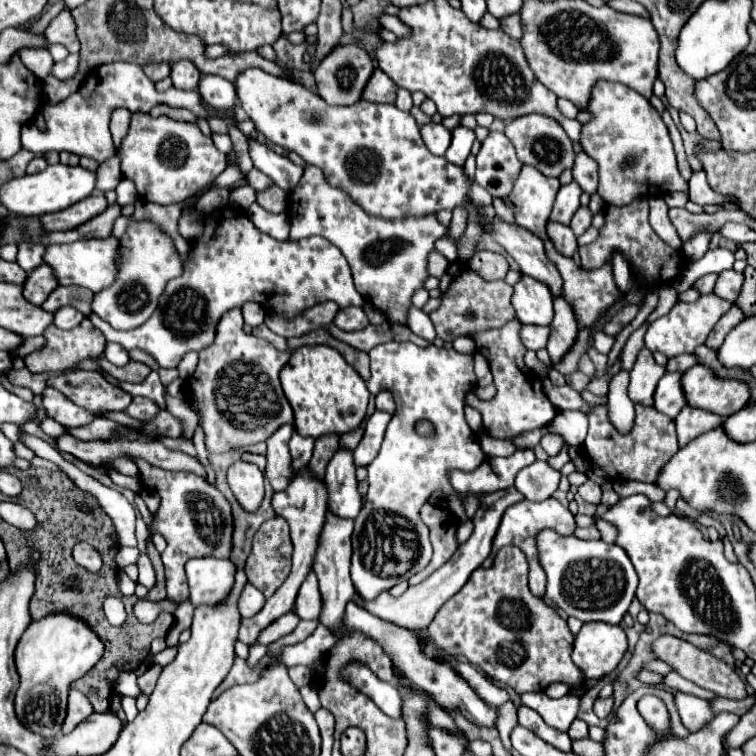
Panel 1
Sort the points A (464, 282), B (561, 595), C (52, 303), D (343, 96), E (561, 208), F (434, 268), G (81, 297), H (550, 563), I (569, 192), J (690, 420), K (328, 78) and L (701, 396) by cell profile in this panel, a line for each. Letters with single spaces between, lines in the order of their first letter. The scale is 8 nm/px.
A
B H
C G
D K
E I
F
J
L

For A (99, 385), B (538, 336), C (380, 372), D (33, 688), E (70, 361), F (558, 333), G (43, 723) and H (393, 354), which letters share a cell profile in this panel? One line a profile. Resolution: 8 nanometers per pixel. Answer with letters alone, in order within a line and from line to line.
A
B
C H
D G
E
F

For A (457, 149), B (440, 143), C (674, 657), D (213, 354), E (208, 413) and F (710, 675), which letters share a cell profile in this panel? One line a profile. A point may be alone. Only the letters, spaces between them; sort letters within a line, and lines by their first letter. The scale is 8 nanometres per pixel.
A
B
C F
D E

